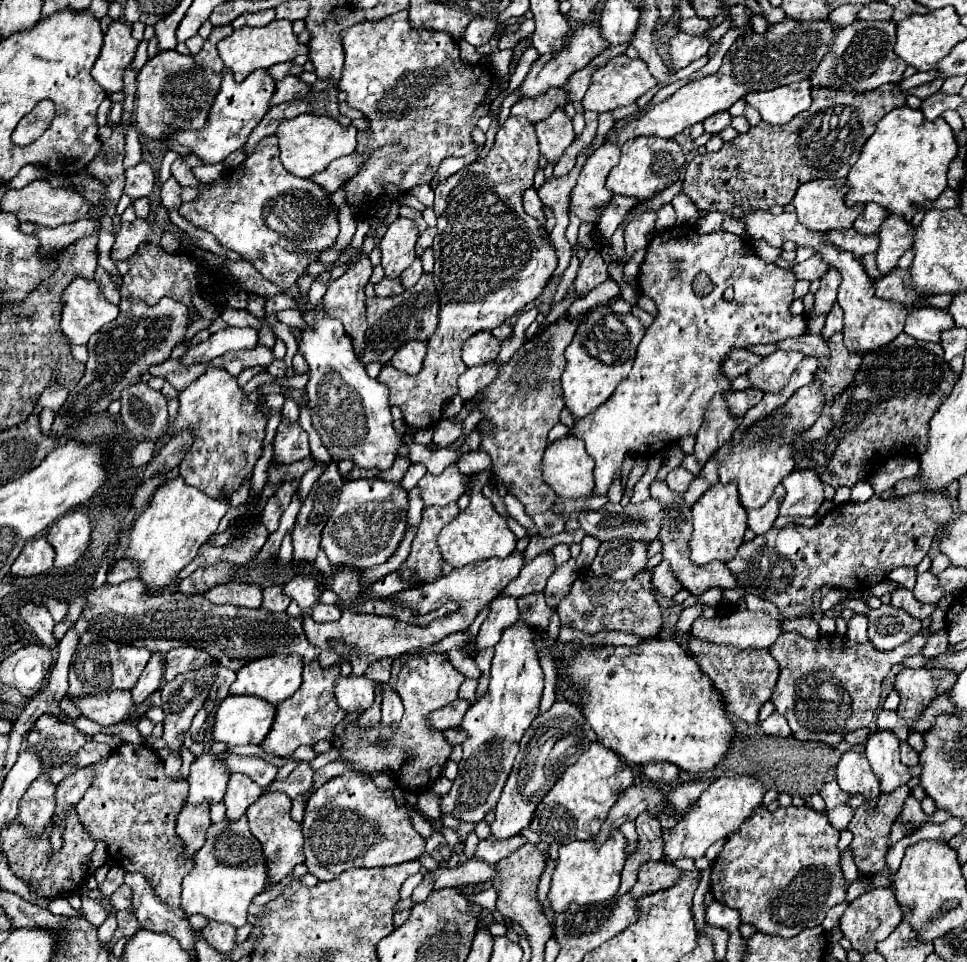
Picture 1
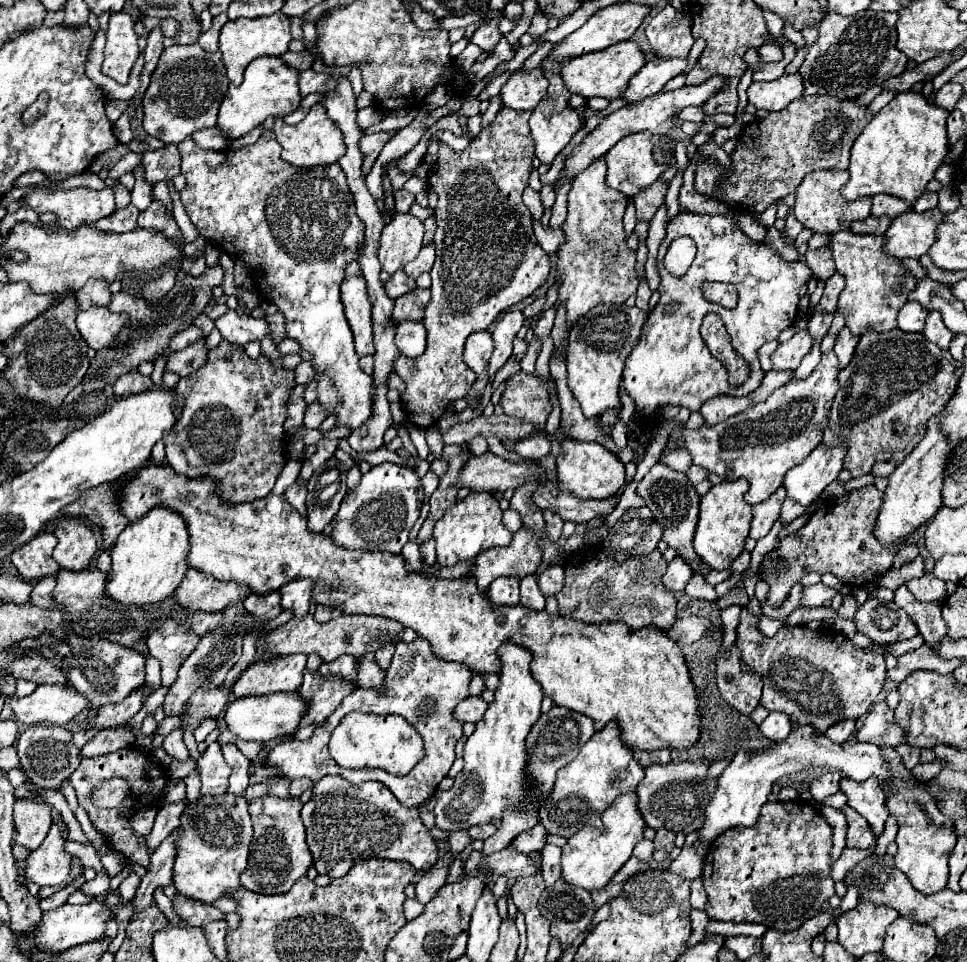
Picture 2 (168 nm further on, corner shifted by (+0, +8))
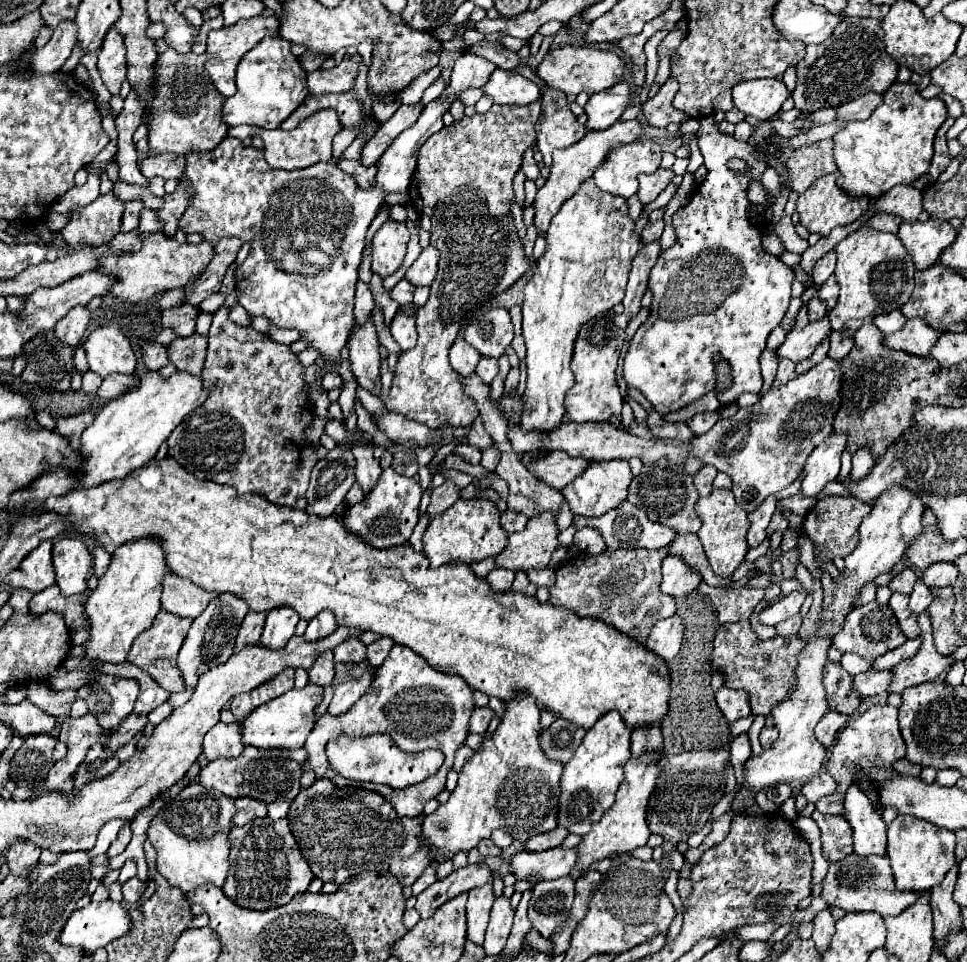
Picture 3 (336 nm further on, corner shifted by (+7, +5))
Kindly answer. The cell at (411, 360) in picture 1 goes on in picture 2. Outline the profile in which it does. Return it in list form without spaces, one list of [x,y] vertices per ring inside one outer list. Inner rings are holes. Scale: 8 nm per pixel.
[[[402,322],[396,328],[396,346],[402,356],[418,358],[426,348],[426,328],[422,322]]]

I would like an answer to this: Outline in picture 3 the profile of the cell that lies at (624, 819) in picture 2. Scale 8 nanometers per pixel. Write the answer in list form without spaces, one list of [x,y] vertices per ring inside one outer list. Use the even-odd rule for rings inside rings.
[[[645,753],[639,755],[637,759],[629,759],[623,767],[625,779],[621,787],[617,789],[615,803],[603,813],[603,817],[591,825],[591,831],[583,837],[583,841],[577,847],[577,867],[587,869],[591,863],[605,859],[613,853],[623,853],[623,851],[633,851],[641,845],[647,843],[651,831],[645,821],[647,815],[647,803],[653,793],[653,787],[657,785],[657,775],[659,775],[659,761],[661,755],[657,753]]]

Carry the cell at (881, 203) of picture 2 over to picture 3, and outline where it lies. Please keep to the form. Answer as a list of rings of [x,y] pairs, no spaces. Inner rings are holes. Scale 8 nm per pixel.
[[[897,185],[877,201],[877,211],[899,215],[905,221],[915,221],[921,209],[921,191],[911,185]]]

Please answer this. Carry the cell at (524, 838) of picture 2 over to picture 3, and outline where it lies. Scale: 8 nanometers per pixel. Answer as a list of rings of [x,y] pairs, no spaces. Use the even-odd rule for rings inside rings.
[[[557,827],[557,829],[553,829],[553,831],[549,831],[549,833],[531,837],[531,839],[525,843],[525,849],[527,849],[527,851],[545,851],[545,849],[559,847],[559,845],[565,841],[567,835],[569,835],[569,831],[567,831],[565,827],[563,827],[563,829]]]

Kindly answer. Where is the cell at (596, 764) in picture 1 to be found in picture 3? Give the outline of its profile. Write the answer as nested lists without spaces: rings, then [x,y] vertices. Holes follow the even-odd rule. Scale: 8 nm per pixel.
[[[619,711],[605,713],[587,731],[583,743],[577,747],[561,775],[559,827],[565,827],[575,835],[587,835],[591,823],[601,819],[601,815],[609,809],[615,799],[615,791],[623,781],[623,765],[631,757],[629,735],[631,729],[623,723]]]

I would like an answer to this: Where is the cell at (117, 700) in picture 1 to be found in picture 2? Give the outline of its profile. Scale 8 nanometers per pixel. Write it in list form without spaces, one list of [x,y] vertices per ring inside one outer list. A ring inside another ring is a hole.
[[[54,684],[54,686],[38,686],[30,696],[20,700],[12,700],[14,716],[26,724],[54,724],[64,726],[70,718],[74,718],[80,710],[96,712],[96,704],[88,700],[82,692],[76,692],[70,684]]]

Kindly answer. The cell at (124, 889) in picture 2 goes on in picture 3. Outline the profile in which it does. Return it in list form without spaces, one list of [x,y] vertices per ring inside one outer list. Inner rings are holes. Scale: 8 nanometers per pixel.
[[[133,877],[127,883],[123,883],[123,899],[125,899],[125,903],[135,905],[145,895],[145,889],[147,889],[147,883],[139,881],[139,877]]]

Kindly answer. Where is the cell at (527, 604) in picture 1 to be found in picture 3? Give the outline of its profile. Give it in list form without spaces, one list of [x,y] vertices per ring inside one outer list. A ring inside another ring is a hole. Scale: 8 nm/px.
[[[517,571],[511,589],[517,591],[517,593],[523,593],[523,595],[535,595],[535,591],[537,591],[537,587],[527,579],[525,571]]]

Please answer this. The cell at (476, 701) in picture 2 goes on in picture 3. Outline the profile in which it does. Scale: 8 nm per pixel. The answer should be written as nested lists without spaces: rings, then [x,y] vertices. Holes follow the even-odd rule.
[[[477,707],[471,715],[471,723],[469,723],[469,731],[471,733],[479,733],[479,735],[485,735],[489,723],[493,719],[493,711],[489,707]]]

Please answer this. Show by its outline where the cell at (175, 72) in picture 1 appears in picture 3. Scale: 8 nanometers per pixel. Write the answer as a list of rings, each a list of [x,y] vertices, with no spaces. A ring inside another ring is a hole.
[[[167,49],[159,55],[155,73],[157,95],[151,105],[149,129],[149,153],[175,153],[187,155],[189,151],[213,151],[221,139],[227,137],[227,125],[223,123],[221,107],[225,97],[215,89],[213,81],[205,71],[205,53],[185,53],[179,55],[173,49]]]

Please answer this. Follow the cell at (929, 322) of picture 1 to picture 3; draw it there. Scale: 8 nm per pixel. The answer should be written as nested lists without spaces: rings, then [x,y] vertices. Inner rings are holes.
[[[897,309],[897,311],[891,311],[891,313],[885,313],[885,315],[877,315],[877,319],[873,319],[873,323],[879,327],[879,331],[883,335],[891,335],[891,333],[897,333],[903,325],[905,325],[905,317],[903,313]]]

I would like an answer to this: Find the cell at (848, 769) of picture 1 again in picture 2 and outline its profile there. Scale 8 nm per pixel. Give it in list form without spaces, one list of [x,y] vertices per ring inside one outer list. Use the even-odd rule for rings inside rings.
[[[846,776],[840,782],[840,790],[848,798],[848,806],[858,810],[872,826],[874,834],[880,836],[884,830],[884,822],[888,818],[888,812],[884,808],[884,792],[876,780],[876,776],[870,776],[864,782],[848,780]]]

